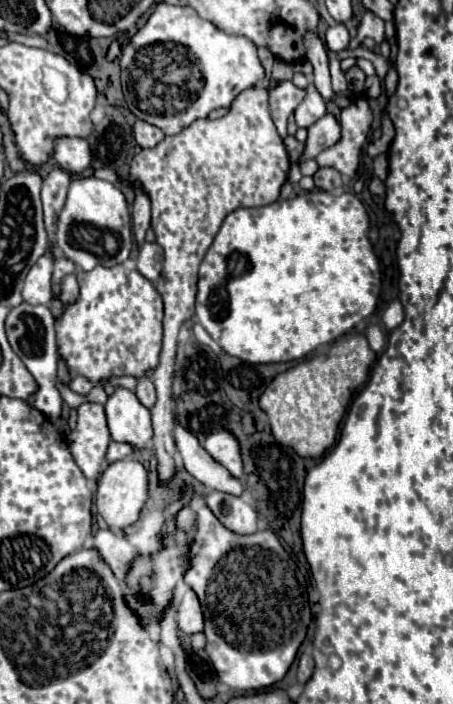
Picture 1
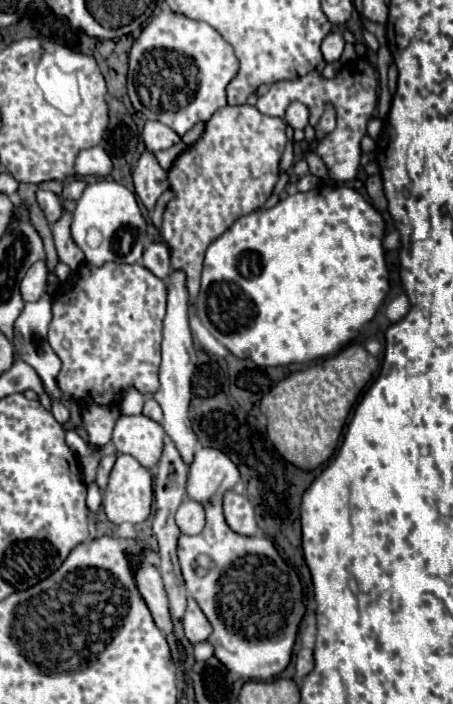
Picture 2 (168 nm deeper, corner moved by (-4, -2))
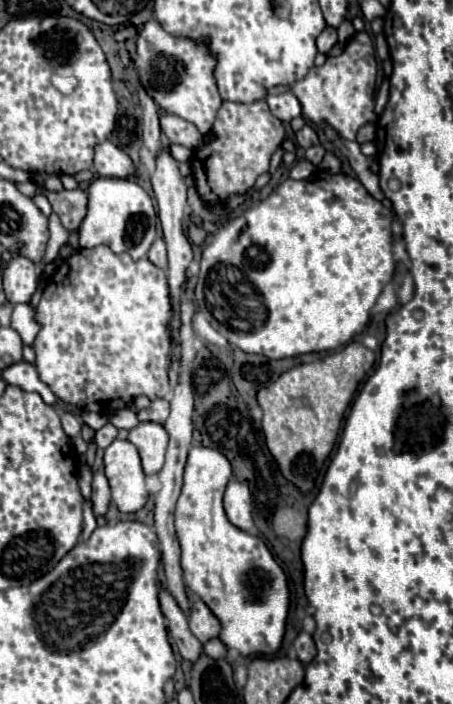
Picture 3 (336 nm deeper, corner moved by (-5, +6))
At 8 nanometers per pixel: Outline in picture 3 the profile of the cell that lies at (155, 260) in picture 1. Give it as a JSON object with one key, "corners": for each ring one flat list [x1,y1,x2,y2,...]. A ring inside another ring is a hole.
{"corners":[[157,238,149,250,149,260,159,266,159,268,167,268,167,250,165,250,165,242,163,238]]}

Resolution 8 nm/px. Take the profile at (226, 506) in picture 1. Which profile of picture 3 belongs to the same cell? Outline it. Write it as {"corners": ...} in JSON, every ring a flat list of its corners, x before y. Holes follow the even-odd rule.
{"corners":[[231,480,227,484,225,496,223,496,223,508,233,526,245,532,251,532,255,528,253,518,251,518,251,494,243,482]]}

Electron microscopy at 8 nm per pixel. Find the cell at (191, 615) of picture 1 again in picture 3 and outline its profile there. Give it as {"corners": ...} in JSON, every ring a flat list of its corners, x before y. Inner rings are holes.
{"corners":[[203,600,193,602,191,614,189,614,189,628,197,636,199,642,207,642,211,638,217,638,221,632,221,622,213,616,213,612,207,608]]}

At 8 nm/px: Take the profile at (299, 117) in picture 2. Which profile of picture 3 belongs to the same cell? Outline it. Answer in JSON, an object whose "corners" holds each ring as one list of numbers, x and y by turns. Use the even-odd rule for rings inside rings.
{"corners":[[291,92,271,94,271,96,267,96,267,104,269,104,271,114,275,118,279,118,281,122,289,122,295,116,301,116,301,104]]}

